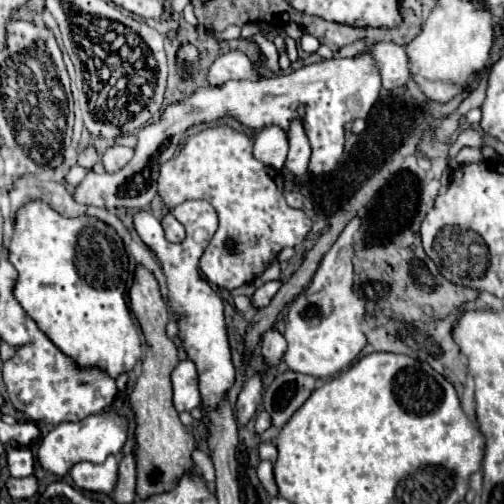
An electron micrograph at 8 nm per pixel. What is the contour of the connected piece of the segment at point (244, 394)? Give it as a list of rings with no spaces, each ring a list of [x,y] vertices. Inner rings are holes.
[[[255,374],[245,384],[245,388],[239,392],[237,402],[235,402],[235,416],[237,416],[239,424],[249,422],[249,418],[255,414],[255,410],[257,410],[257,406],[261,402],[261,396],[263,396],[263,382],[261,382],[261,376]]]

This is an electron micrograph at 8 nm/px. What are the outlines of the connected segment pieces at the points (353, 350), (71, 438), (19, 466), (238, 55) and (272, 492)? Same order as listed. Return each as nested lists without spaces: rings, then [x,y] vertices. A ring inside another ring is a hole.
[[[357,214],[355,218],[349,220],[349,224],[345,226],[345,230],[341,232],[341,236],[337,238],[337,242],[331,246],[331,250],[325,254],[325,258],[321,260],[313,282],[307,290],[303,290],[289,308],[287,314],[287,324],[285,324],[285,340],[287,340],[287,352],[285,352],[285,364],[293,370],[293,372],[301,372],[301,374],[311,374],[315,378],[329,378],[339,374],[343,368],[347,368],[357,354],[361,352],[361,348],[365,346],[365,334],[361,332],[361,322],[365,318],[365,302],[353,294],[353,240],[357,236],[357,232],[363,226],[363,214]]]
[[[93,414],[87,416],[81,422],[63,422],[55,426],[43,440],[37,450],[37,462],[43,470],[55,474],[55,476],[65,476],[69,470],[79,464],[79,462],[93,462],[101,464],[109,454],[119,454],[127,440],[127,422],[119,414]]]
[[[13,448],[7,452],[7,466],[9,466],[11,476],[25,478],[25,476],[33,474],[35,458],[29,452],[29,448]]]
[[[237,50],[217,56],[217,60],[213,62],[213,66],[209,70],[209,82],[213,86],[221,86],[229,80],[241,80],[241,78],[257,80],[257,78],[261,78],[261,74],[253,72],[251,60],[243,52],[237,52]]]
[[[261,462],[257,468],[257,476],[263,484],[263,488],[269,492],[269,496],[277,496],[277,484],[275,484],[275,476],[273,476],[273,464],[271,462]]]

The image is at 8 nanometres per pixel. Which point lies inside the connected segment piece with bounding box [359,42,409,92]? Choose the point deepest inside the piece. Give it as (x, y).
(391, 61)

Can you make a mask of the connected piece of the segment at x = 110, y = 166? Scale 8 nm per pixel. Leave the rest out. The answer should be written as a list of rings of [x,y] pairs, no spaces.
[[[111,146],[103,156],[103,166],[107,172],[121,170],[133,158],[133,148],[127,146]]]

